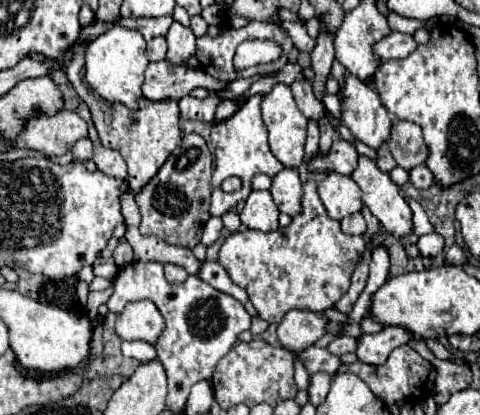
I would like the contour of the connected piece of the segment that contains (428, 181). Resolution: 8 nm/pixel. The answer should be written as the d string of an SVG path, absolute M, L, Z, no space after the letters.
M417 165L415 169L411 169L409 171L409 175L411 175L411 183L417 187L417 189L429 189L431 185L433 185L433 177L431 177L431 171L427 169L427 165Z

